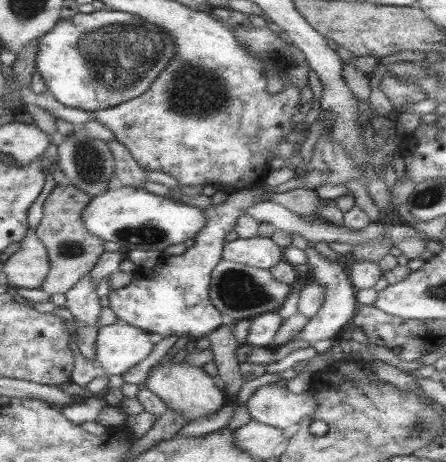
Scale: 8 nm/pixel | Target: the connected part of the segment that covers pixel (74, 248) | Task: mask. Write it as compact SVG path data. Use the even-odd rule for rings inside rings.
M55 185L42 203L42 217L34 232L46 249L48 272L39 289L49 296L65 294L88 271L103 251L103 239L90 234L83 225L82 211L92 197L71 185Z

